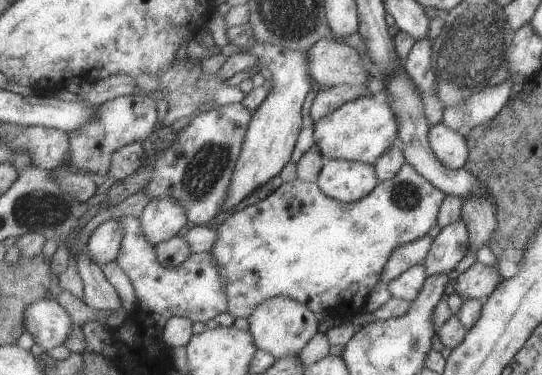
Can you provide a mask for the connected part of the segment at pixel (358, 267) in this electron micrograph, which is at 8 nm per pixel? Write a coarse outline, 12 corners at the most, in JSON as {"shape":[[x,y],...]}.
{"shape":[[407,163],[350,203],[282,182],[210,253],[226,311],[359,316],[443,192]]}

